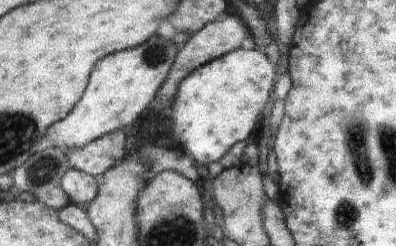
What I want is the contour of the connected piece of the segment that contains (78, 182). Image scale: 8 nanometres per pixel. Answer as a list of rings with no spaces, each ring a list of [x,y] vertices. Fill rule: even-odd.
[[[72,167],[64,177],[64,188],[76,204],[87,206],[100,193],[99,181],[94,175]]]

